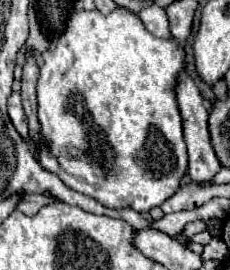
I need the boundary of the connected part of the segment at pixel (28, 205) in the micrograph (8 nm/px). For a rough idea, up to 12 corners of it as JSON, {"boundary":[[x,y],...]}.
{"boundary":[[23,194],[17,208],[35,216],[49,198],[43,194]]}

